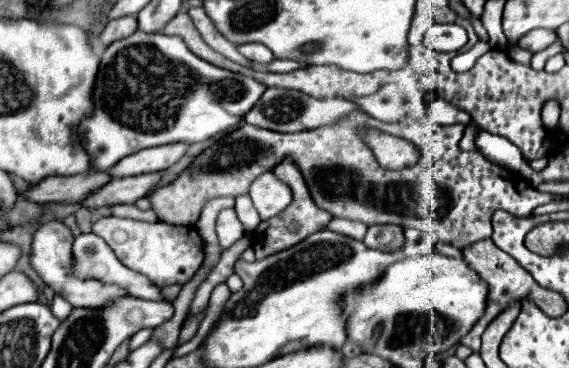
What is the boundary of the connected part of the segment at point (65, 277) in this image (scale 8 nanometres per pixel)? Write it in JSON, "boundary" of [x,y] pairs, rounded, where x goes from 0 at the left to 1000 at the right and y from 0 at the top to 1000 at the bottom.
{"boundary":[[[83,603],[76,614],[69,614],[69,625],[58,641],[58,668],[54,668],[54,723],[62,728],[62,739],[72,750],[72,761],[104,804],[111,804],[128,837],[185,837],[192,826],[199,826],[206,810],[227,804],[220,783],[209,783],[206,772],[185,772],[178,761],[167,755],[153,755],[142,761],[125,739],[125,717],[128,717],[128,690],[125,690],[125,663],[128,663],[128,636],[125,625],[104,603]]]}

